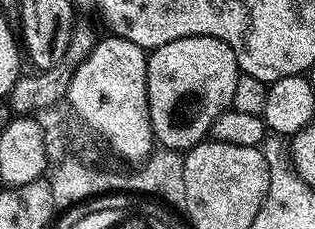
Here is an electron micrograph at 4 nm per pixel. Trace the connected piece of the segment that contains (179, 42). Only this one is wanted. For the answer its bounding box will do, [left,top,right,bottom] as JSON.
[147,35,239,151]

